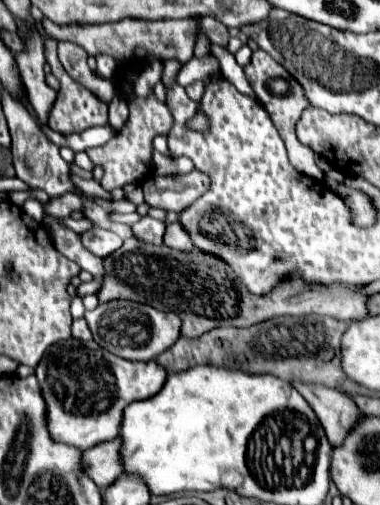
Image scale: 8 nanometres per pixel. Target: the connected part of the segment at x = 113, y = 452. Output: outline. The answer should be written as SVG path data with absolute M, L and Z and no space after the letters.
M116 437L112 441L100 443L84 451L82 455L84 471L94 479L98 487L112 485L118 479L118 475L124 473L120 447L122 447L122 437Z

